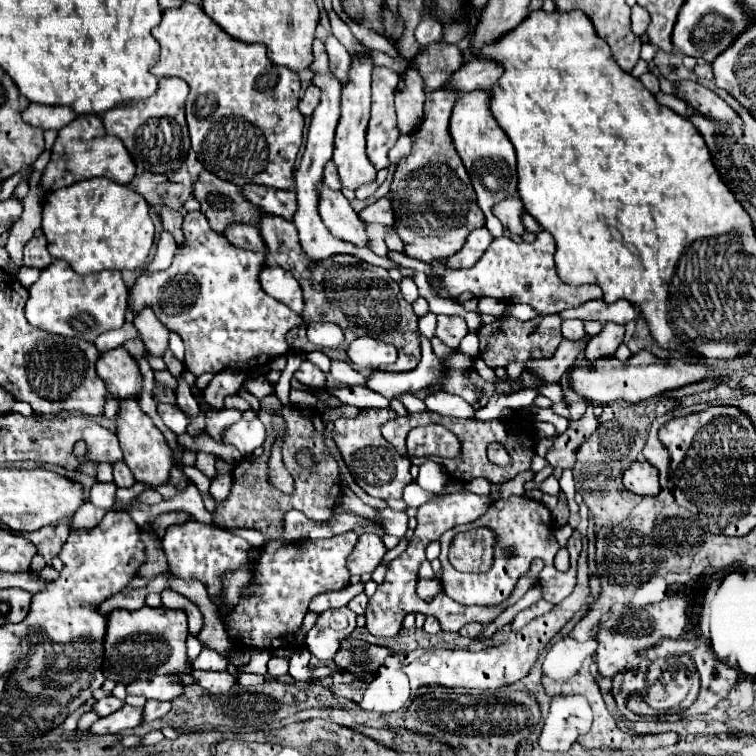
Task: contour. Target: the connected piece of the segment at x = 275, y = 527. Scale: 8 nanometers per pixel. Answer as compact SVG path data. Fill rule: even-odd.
M269 443L263 445L265 453L261 457L249 455L245 457L233 473L233 485L231 493L225 501L215 501L215 511L211 513L213 523L223 529L257 529L267 535L267 539L279 539L281 537L281 525L283 515L293 509L293 495L283 495L277 489L273 489L267 483L267 453Z

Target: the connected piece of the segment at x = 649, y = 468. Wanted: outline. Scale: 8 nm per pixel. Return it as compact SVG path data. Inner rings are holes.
M635 461L623 473L623 485L625 489L639 495L657 495L659 493L657 469L647 461Z

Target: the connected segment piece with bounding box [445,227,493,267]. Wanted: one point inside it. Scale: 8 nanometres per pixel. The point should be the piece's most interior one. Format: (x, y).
(478, 240)

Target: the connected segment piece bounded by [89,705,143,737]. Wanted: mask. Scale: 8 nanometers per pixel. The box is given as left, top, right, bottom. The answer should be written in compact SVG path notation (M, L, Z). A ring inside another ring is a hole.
M123 705L119 711L95 721L91 725L89 733L93 737L101 737L101 735L115 735L115 733L121 733L125 729L133 729L141 723L141 713L143 713L141 707Z

